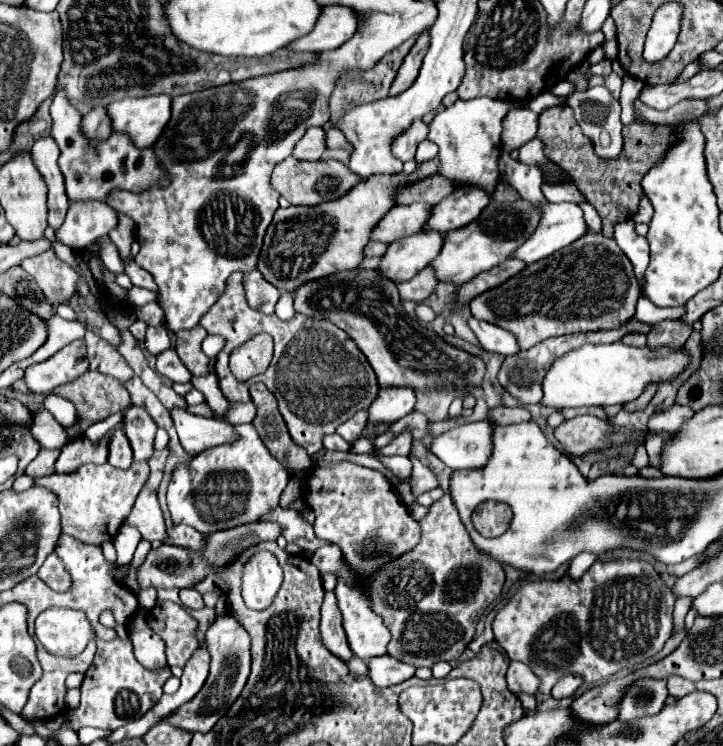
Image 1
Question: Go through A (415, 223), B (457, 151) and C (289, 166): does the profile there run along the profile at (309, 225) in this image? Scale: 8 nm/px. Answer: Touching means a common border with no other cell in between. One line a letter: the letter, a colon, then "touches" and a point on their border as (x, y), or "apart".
A: touches (377, 221)
B: touches (436, 166)
C: touches (330, 200)

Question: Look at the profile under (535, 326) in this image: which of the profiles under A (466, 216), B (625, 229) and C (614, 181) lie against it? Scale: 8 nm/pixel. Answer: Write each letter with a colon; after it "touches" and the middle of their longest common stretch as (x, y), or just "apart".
A: apart
B: touches (630, 262)
C: touches (606, 236)

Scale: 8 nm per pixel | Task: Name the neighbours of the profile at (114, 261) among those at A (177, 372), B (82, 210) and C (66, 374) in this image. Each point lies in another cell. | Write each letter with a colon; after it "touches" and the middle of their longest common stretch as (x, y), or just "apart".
A: apart
B: touches (100, 236)
C: apart

